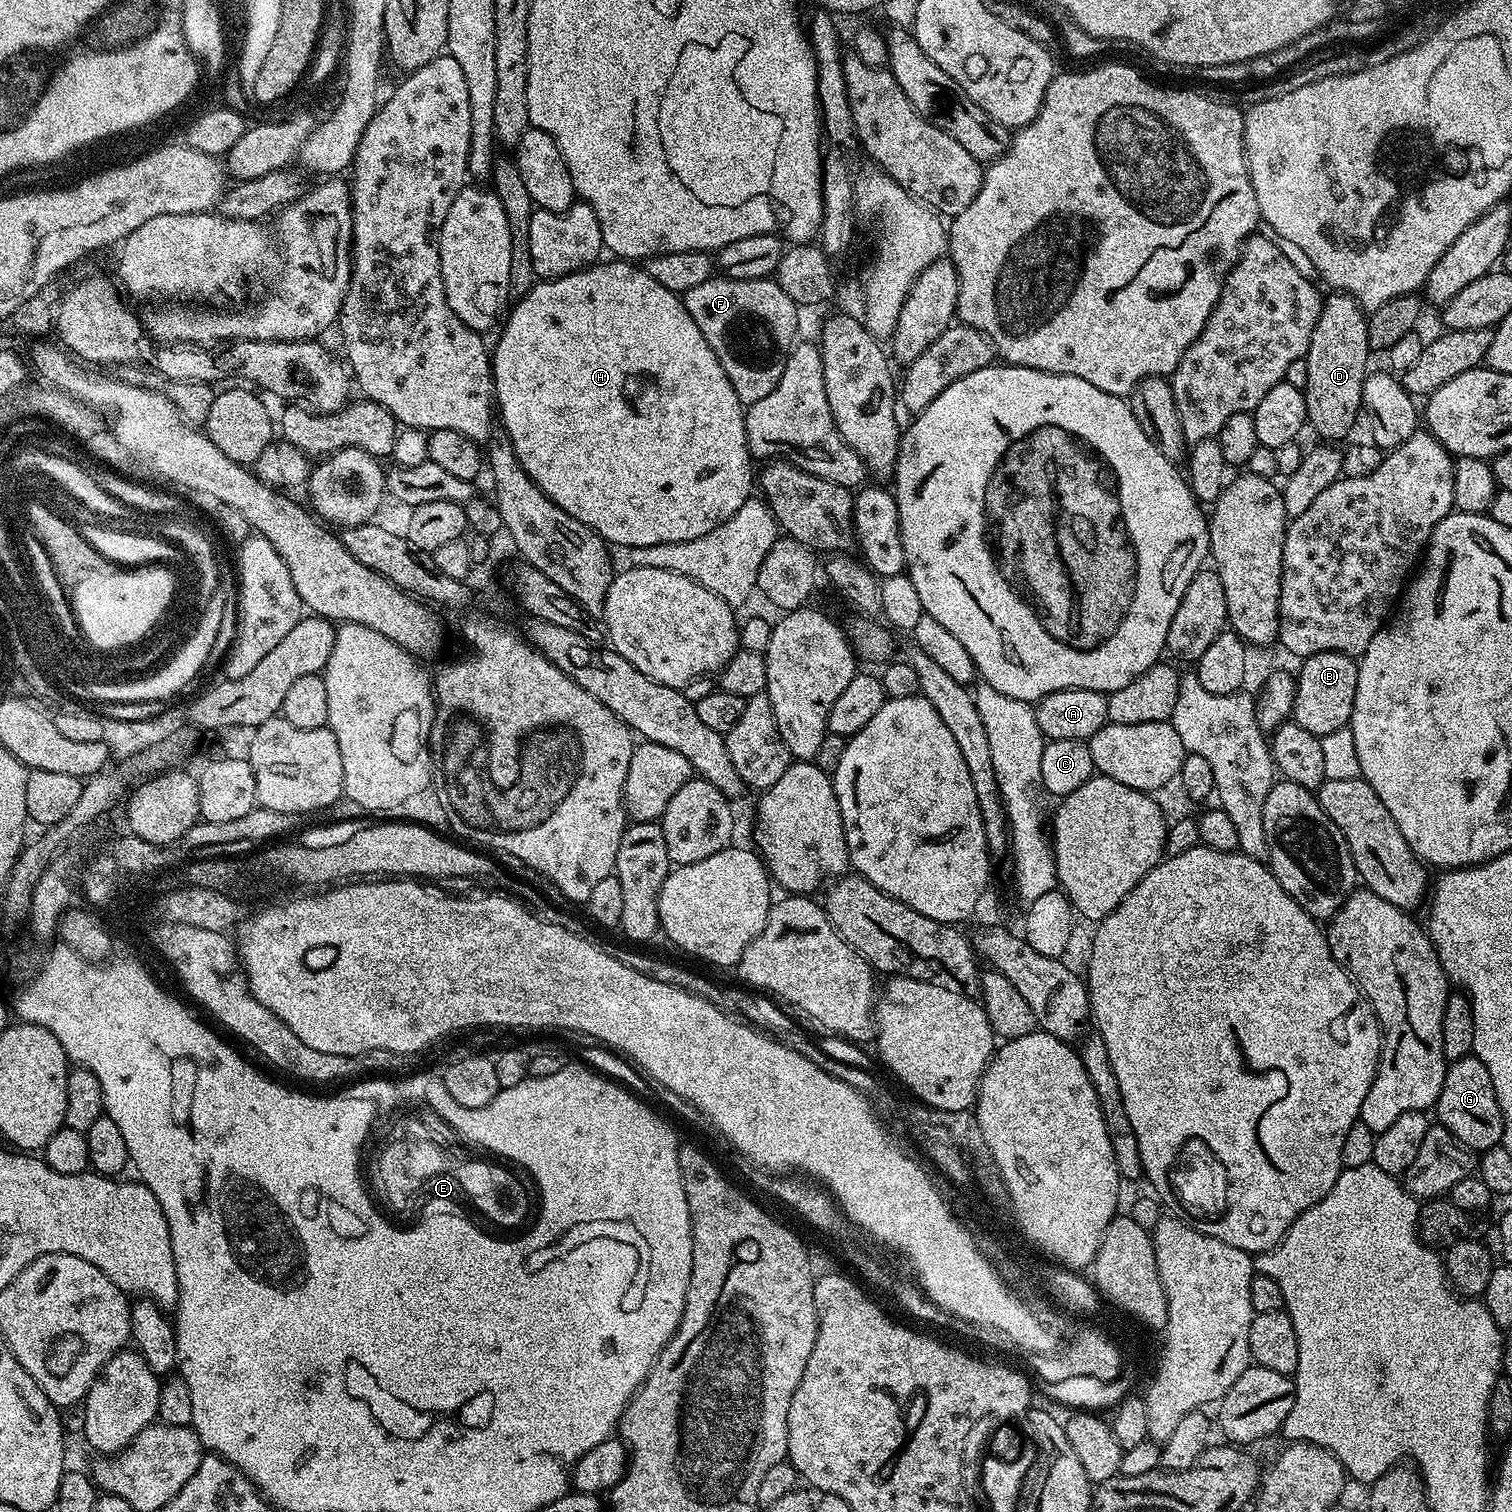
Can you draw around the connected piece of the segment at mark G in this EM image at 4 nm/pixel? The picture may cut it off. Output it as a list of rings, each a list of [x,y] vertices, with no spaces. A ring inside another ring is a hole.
[[[1474,1055],[1464,1056],[1461,1060],[1453,1060],[1448,1064],[1448,1069],[1442,1082],[1442,1090],[1438,1094],[1434,1105],[1435,1119],[1443,1128],[1448,1128],[1450,1134],[1459,1140],[1465,1148],[1479,1154],[1488,1148],[1497,1147],[1504,1138],[1504,1119],[1502,1110],[1498,1106],[1498,1098],[1494,1094],[1494,1082],[1490,1082],[1490,1070],[1486,1070],[1484,1063]]]

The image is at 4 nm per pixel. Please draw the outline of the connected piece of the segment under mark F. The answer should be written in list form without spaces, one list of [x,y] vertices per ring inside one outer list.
[[[713,278],[702,282],[702,286],[694,286],[694,290],[682,293],[682,299],[690,318],[698,322],[698,330],[702,330],[702,338],[710,342],[718,362],[722,362],[722,370],[726,370],[726,378],[730,378],[730,386],[734,386],[734,394],[738,394],[740,403],[747,406],[754,402],[762,402],[774,386],[778,386],[778,378],[782,378],[786,358],[797,343],[796,312],[798,306],[778,286],[775,279],[766,280],[730,280]]]

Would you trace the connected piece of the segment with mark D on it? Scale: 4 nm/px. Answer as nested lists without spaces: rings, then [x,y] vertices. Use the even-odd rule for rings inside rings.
[[[1333,291],[1332,297],[1324,300],[1318,322],[1314,326],[1314,334],[1310,338],[1308,355],[1306,357],[1306,386],[1304,397],[1306,398],[1306,410],[1308,411],[1308,424],[1321,437],[1324,442],[1340,442],[1351,433],[1355,426],[1355,420],[1362,412],[1363,384],[1369,374],[1367,368],[1368,346],[1368,318],[1365,309],[1353,296],[1347,296],[1344,292]]]

